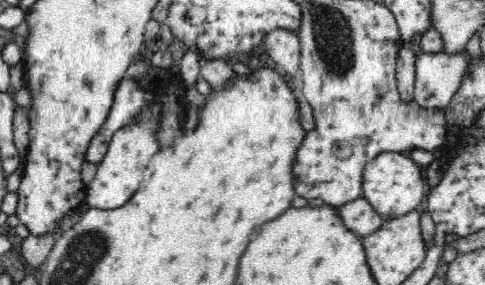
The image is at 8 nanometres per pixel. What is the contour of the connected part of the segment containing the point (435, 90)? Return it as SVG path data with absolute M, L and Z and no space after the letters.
M415 54L414 100L425 109L444 110L460 86L469 67L469 54Z

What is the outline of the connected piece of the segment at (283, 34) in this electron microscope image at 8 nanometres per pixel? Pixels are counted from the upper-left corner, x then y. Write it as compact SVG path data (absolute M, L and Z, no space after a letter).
M279 29L266 34L261 50L266 50L277 68L288 76L294 76L300 70L300 41L293 31Z

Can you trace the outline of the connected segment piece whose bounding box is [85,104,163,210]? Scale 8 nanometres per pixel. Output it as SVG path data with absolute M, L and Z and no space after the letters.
M148 104L136 120L130 120L130 124L126 124L124 128L114 132L106 154L97 163L94 178L86 185L85 203L92 208L110 210L120 208L122 204L126 204L134 196L134 192L140 188L144 168L148 166L152 154L158 152L154 128L156 128L156 124L159 126L162 115L159 104Z

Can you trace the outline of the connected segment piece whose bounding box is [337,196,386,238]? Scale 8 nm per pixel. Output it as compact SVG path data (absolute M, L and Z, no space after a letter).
M363 196L340 205L337 207L337 213L341 216L342 222L346 224L346 228L362 238L376 232L376 229L379 229L386 221Z

